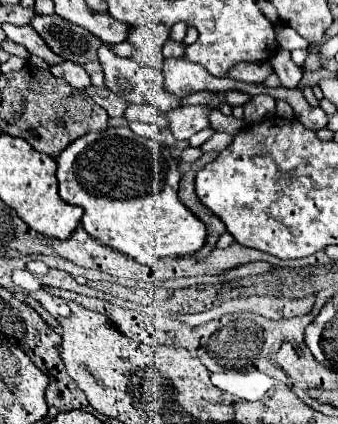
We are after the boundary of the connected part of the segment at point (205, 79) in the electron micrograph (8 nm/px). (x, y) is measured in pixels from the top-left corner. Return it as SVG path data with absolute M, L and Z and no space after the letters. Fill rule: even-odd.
M165 59L165 85L167 91L177 97L187 97L197 91L211 91L211 93L225 93L237 89L233 79L219 79L207 73L201 65L195 65L187 59Z

